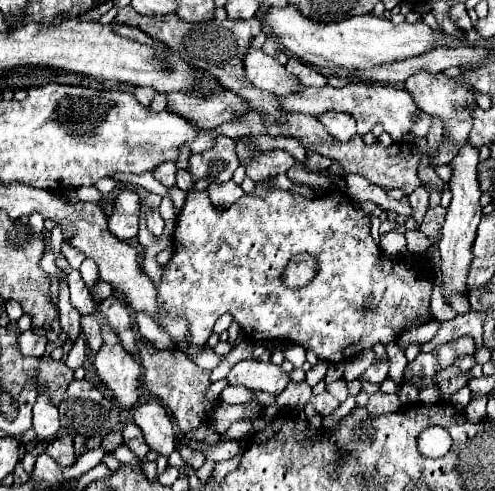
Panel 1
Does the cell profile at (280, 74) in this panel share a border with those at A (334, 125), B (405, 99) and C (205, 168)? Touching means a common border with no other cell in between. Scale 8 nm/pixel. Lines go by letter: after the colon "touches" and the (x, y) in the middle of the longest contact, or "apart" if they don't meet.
A: apart
B: touches (292, 95)
C: apart

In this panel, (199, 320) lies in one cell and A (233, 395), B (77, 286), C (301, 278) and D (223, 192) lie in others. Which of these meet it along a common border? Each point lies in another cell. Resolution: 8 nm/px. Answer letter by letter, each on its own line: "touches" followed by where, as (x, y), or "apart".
A: apart
B: apart
C: touches (310, 280)
D: touches (220, 206)

